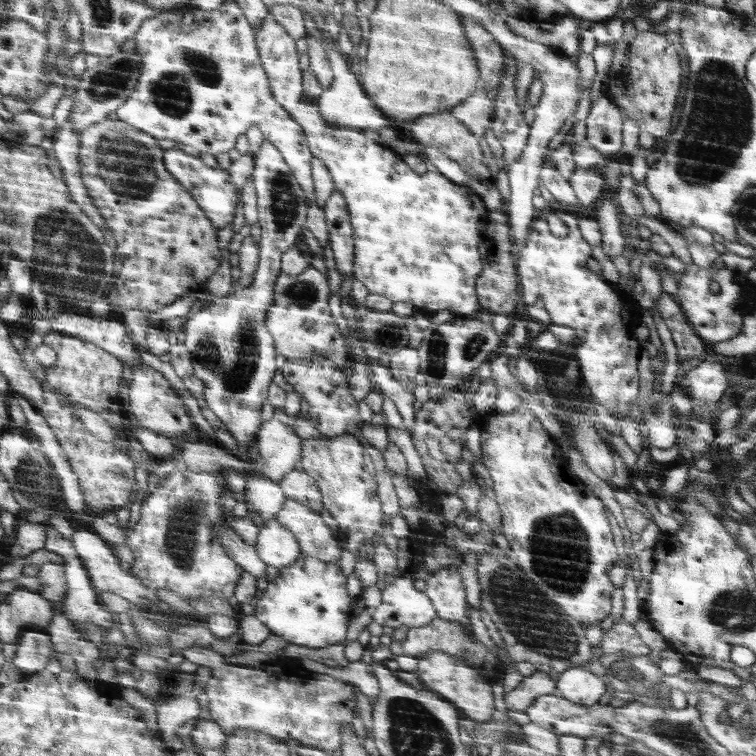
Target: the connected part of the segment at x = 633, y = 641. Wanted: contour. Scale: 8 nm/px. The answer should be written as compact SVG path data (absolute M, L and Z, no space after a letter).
M623 619L614 621L612 627L604 634L604 652L626 654L629 656L646 656L650 649L640 639L640 635L630 622Z

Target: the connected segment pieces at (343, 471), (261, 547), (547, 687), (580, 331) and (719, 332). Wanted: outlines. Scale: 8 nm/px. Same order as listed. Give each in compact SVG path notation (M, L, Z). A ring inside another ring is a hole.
M352 435L338 436L328 438L320 436L304 440L302 443L302 460L296 464L295 469L302 470L310 475L318 485L323 505L336 520L338 524L338 534L346 532L347 550L354 553L358 562L354 566L353 572L358 574L361 592L364 592L369 586L381 584L381 574L372 560L362 560L360 557L360 544L366 538L376 537L380 529L380 520L382 520L382 510L380 510L380 500L376 496L376 480L374 480L374 466L370 456L364 454L362 444Z
M275 518L263 523L259 530L255 549L267 566L282 569L290 567L299 559L302 549L298 538Z
M537 671L524 679L512 691L505 693L504 702L507 708L526 712L536 699L547 694L556 693L556 680Z
M558 212L558 218L568 226L568 234L565 237L558 237L552 234L550 229L548 229L548 223L546 222L545 215L539 214L536 219L532 221L531 229L529 230L527 241L523 246L523 249L518 252L515 268L517 270L517 276L519 278L519 286L520 286L520 295L525 305L534 304L534 302L542 302L544 304L544 308L546 308L548 314L551 318L551 324L558 324L558 326L570 326L570 328L574 328L576 331L577 337L576 340L579 342L576 346L576 359L579 362L579 374L582 374L582 378L586 380L581 380L582 386L586 384L585 389L587 389L596 399L596 403L598 403L602 408L606 408L608 412L612 415L612 418L618 419L618 415L623 415L624 413L629 413L630 404L636 400L636 394L638 394L638 350L640 350L640 344L638 344L638 340L636 340L636 334L632 334L638 326L640 326L640 322L642 322L642 312L646 312L642 307L640 307L636 303L636 298L628 298L628 300L624 300L614 288L610 288L604 280L600 280L596 274L592 274L588 268L586 268L586 260L588 260L588 256L590 256L590 244L580 236L580 232L578 232L578 218L574 214L566 214L566 212Z
M691 261L686 264L686 273L678 276L678 283L678 296L675 299L688 324L706 346L711 348L719 342L726 342L743 330L742 318L736 318L742 316L740 308L736 308L736 304L742 302L742 282L730 270L726 270L726 267L703 269Z

